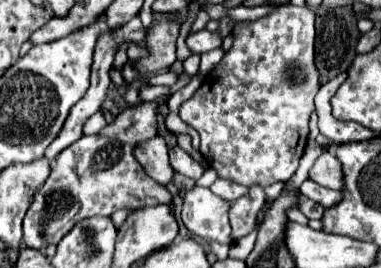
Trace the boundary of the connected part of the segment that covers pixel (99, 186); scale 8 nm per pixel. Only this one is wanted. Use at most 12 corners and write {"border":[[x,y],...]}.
{"border":[[165,94],[57,154],[23,242],[59,244],[79,220],[171,204],[133,158]]}

